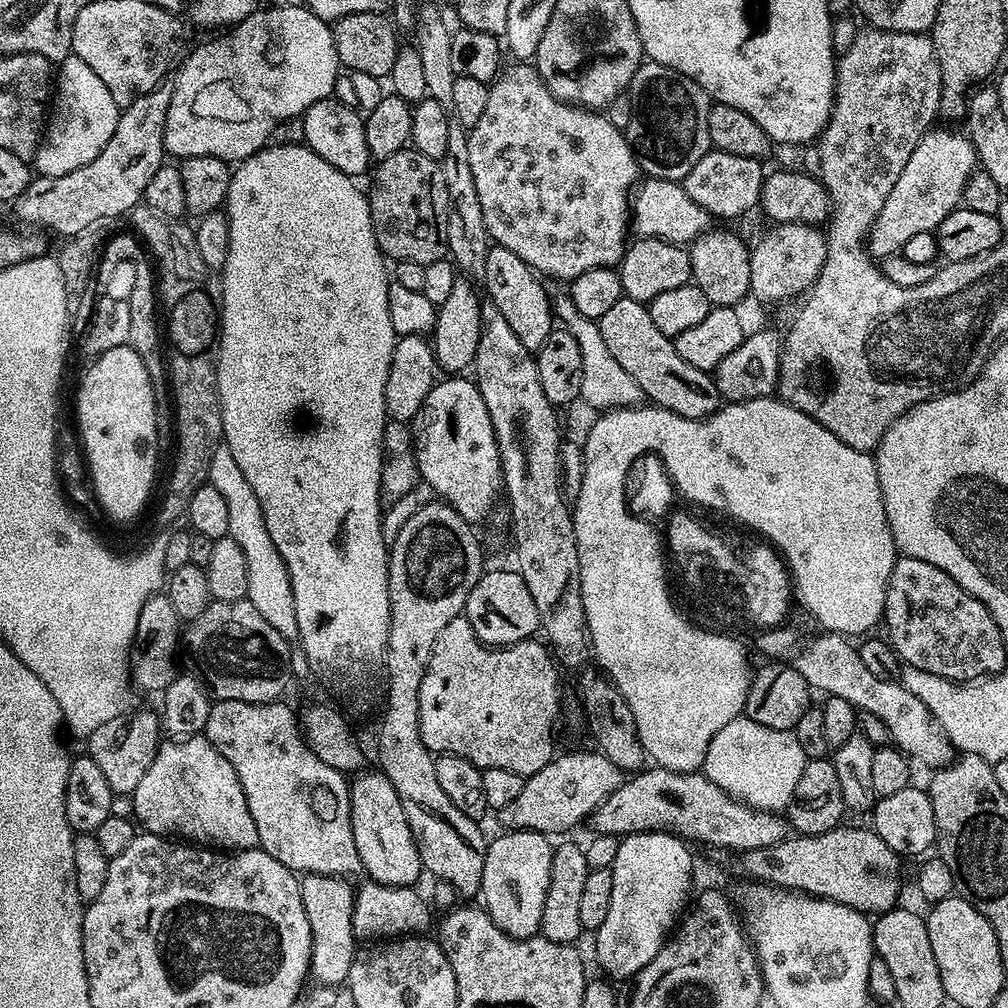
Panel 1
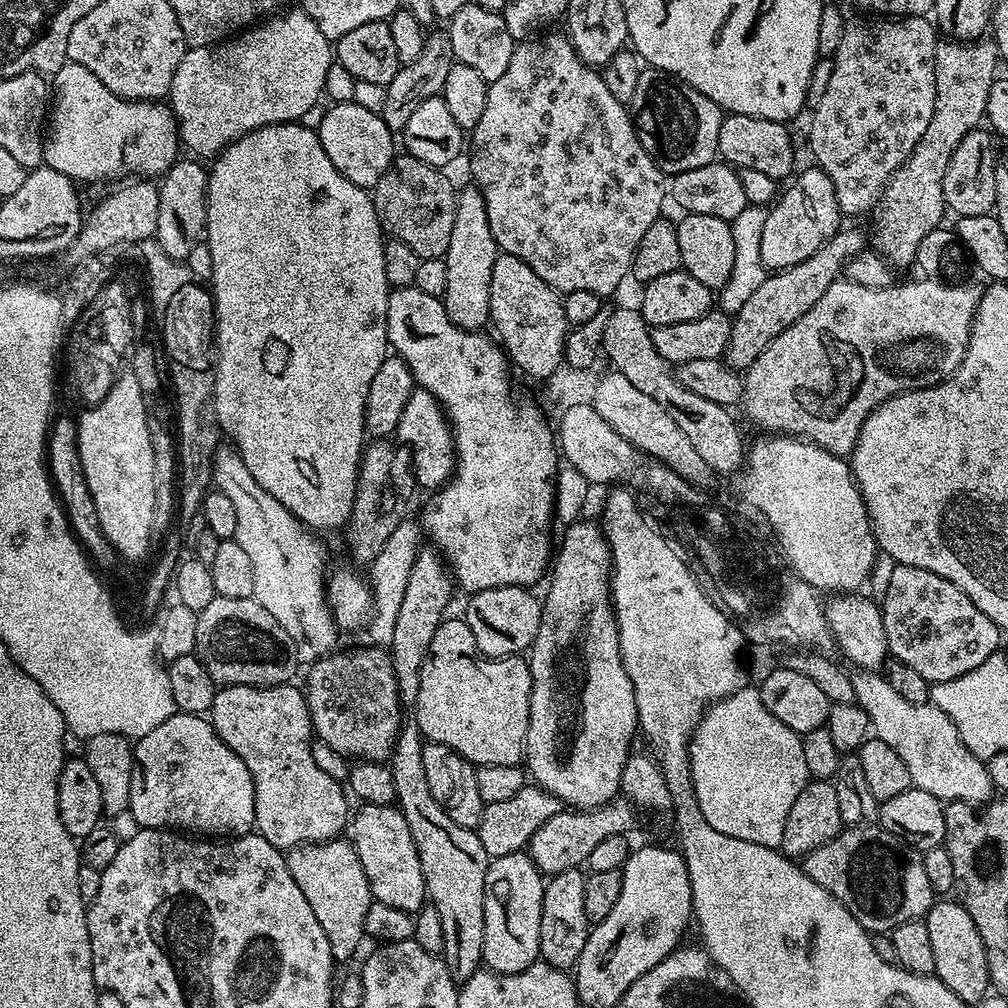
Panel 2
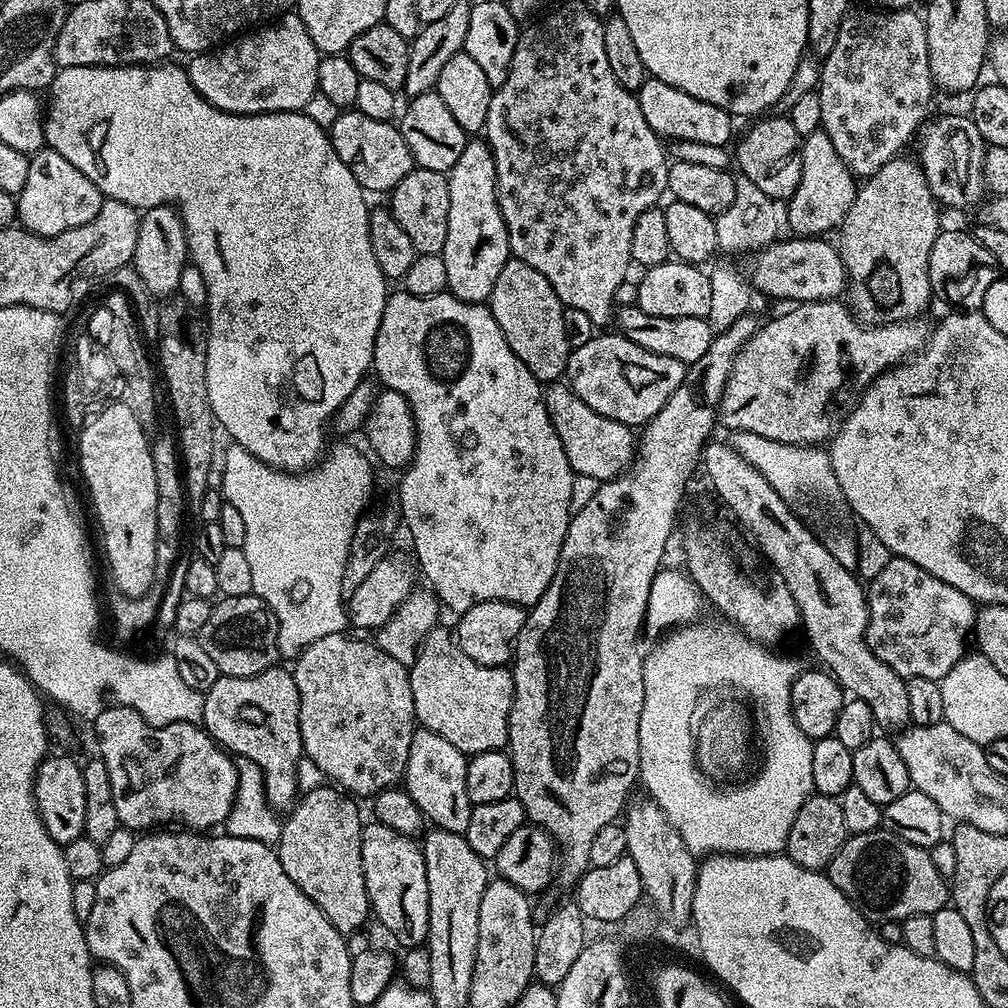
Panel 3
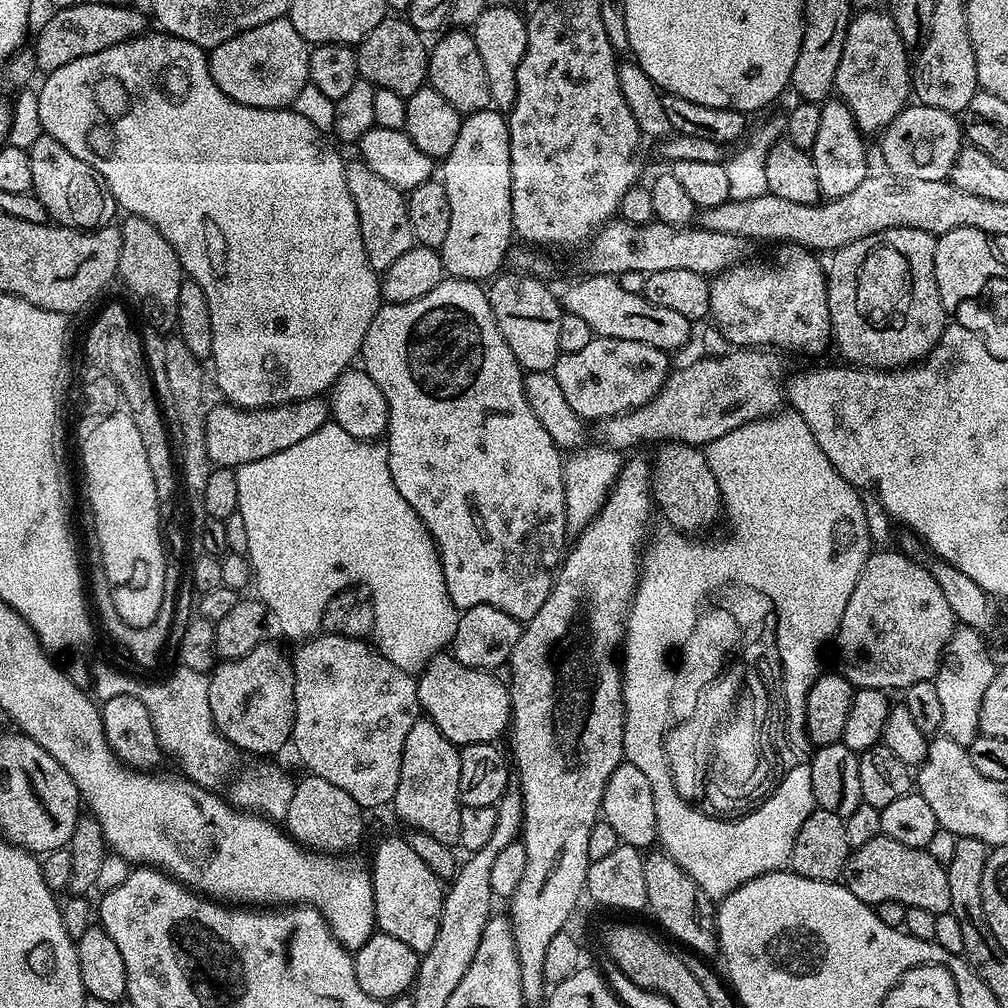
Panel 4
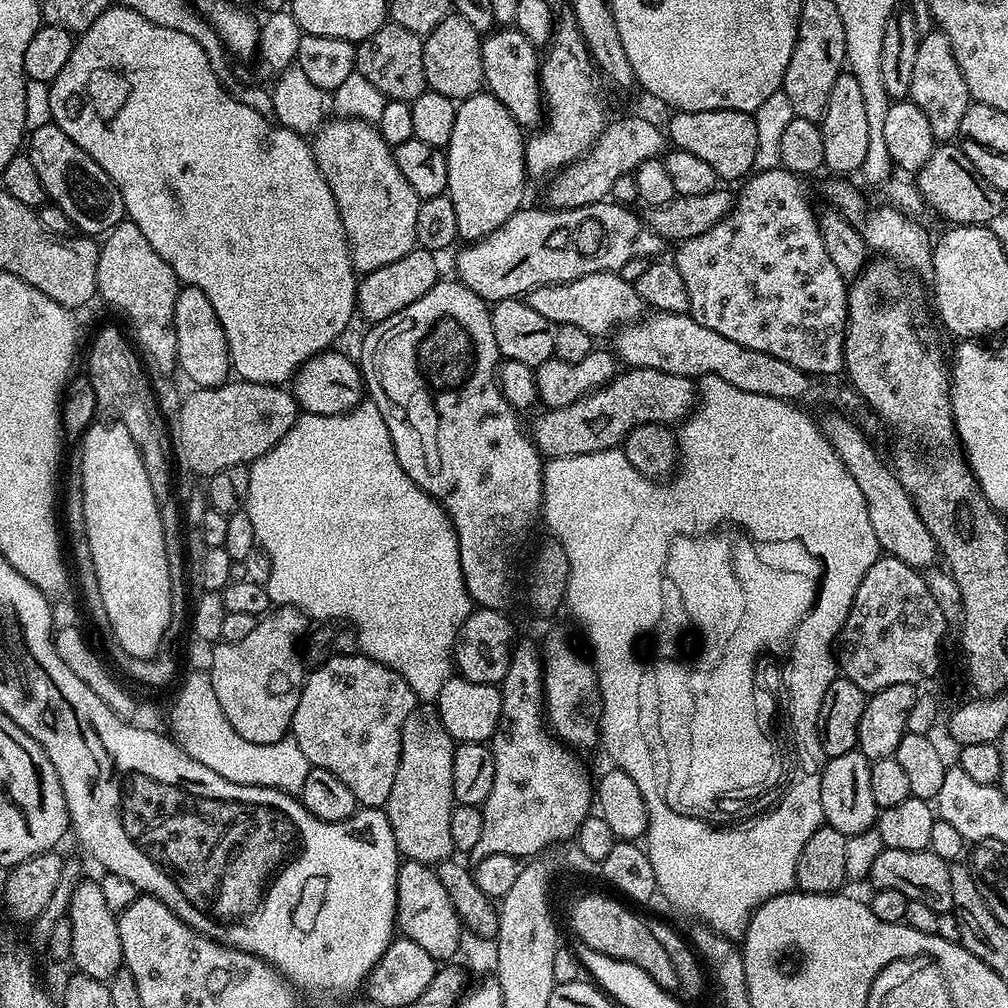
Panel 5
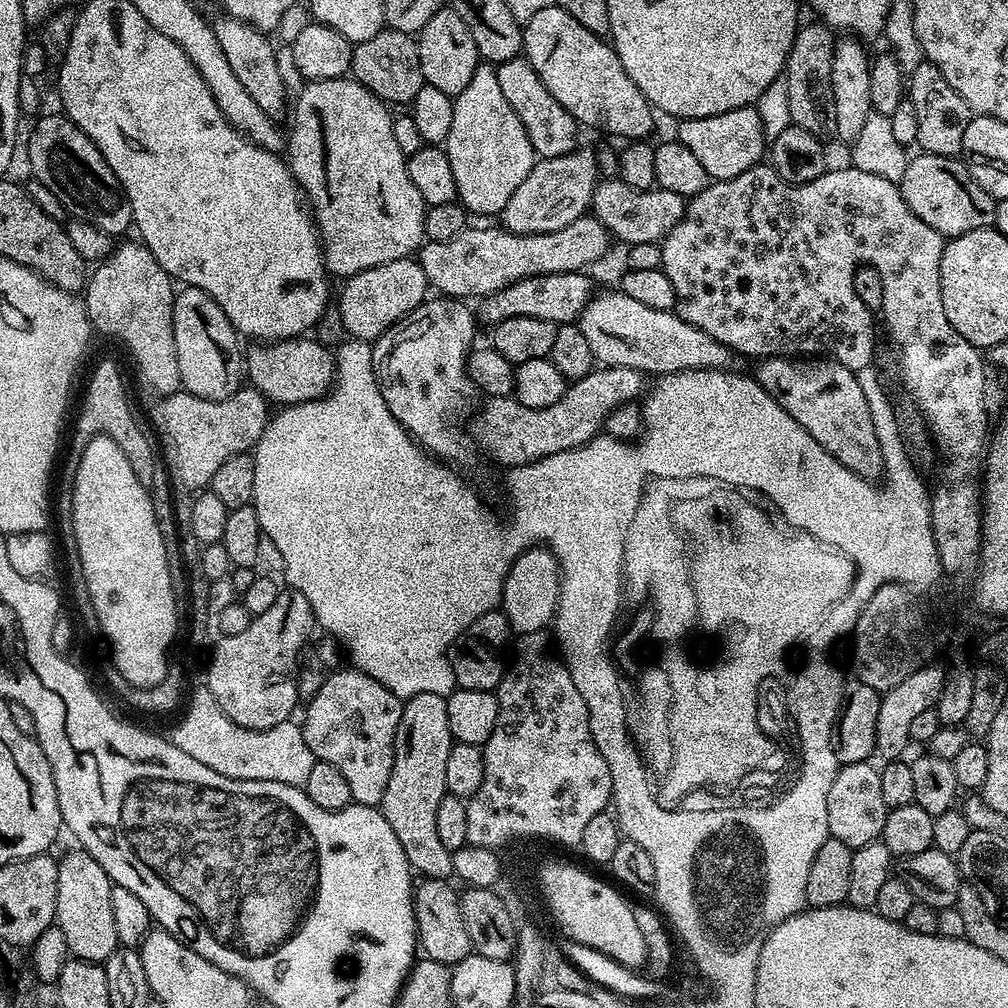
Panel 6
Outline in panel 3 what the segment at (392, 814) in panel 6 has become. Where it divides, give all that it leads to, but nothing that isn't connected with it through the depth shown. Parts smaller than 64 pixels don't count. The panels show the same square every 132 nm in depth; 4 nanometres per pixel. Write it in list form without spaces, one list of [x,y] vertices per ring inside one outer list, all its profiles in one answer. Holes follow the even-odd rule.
[[[417,727],[410,738],[410,758],[406,762],[402,787],[418,802],[418,810],[422,810],[425,821],[429,825],[464,833],[470,826],[470,814],[473,804],[466,794],[466,770],[469,757],[446,742],[442,734],[434,734],[434,730]]]

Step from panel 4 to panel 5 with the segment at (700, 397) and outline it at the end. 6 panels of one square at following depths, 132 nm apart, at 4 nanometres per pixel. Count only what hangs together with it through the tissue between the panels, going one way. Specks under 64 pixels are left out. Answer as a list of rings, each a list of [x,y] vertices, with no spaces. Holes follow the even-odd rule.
[[[628,368],[610,383],[578,398],[578,402],[570,402],[570,406],[541,411],[541,416],[536,420],[536,429],[531,429],[530,435],[544,458],[566,458],[620,448],[630,430],[638,426],[672,426],[683,421],[697,396],[697,385],[687,376],[666,374],[662,370],[649,368]]]

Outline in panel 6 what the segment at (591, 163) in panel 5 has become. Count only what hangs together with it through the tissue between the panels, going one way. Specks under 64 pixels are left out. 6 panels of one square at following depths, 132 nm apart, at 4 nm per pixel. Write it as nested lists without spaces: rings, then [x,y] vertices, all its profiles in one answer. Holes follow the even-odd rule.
[[[577,150],[554,158],[537,159],[526,182],[522,182],[522,186],[510,194],[510,202],[506,202],[502,213],[503,227],[523,236],[562,230],[562,226],[570,226],[570,222],[591,209],[597,183],[595,151]]]

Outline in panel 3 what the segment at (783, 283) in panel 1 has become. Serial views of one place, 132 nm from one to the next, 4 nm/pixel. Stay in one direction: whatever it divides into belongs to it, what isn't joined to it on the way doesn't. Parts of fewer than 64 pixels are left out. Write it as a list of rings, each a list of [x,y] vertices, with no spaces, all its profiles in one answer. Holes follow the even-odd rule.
[[[818,131],[803,137],[802,146],[802,178],[800,185],[794,190],[792,197],[786,201],[786,224],[793,228],[797,237],[828,234],[828,231],[839,229],[846,218],[850,206],[854,206],[854,198],[858,187],[857,177],[842,162],[841,155],[834,148],[834,142],[824,131]]]

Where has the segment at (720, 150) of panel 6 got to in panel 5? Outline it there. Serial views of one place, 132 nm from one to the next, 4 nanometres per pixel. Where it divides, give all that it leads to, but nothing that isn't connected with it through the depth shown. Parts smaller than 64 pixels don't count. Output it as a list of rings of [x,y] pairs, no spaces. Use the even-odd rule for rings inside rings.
[[[714,110],[713,112],[676,112],[673,120],[666,124],[666,132],[677,149],[681,152],[695,154],[715,170],[721,181],[743,181],[756,168],[756,151],[758,150],[758,126],[753,113],[738,110]]]

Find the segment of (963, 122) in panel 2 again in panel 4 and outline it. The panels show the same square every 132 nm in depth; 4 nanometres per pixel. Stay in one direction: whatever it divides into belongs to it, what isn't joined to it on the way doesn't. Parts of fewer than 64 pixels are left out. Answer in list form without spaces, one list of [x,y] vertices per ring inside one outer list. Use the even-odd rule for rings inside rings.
[[[891,228],[858,238],[827,257],[831,339],[849,365],[906,368],[923,360],[940,343],[946,310],[934,278],[936,241],[926,230]]]

